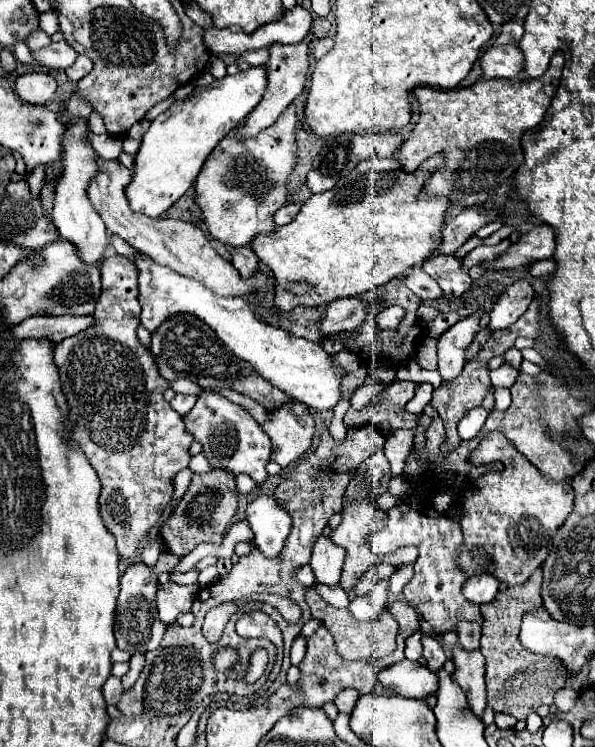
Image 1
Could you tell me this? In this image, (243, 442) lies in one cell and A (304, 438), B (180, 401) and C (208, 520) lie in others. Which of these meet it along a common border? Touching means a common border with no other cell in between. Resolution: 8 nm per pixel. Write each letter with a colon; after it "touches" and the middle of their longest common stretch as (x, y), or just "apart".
A: touches (269, 439)
B: touches (192, 407)
C: touches (225, 470)

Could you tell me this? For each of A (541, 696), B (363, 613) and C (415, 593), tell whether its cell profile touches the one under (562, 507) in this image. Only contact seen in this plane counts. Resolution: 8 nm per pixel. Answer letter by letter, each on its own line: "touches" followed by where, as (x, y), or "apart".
A: touches (529, 576)
B: apart
C: touches (461, 532)

